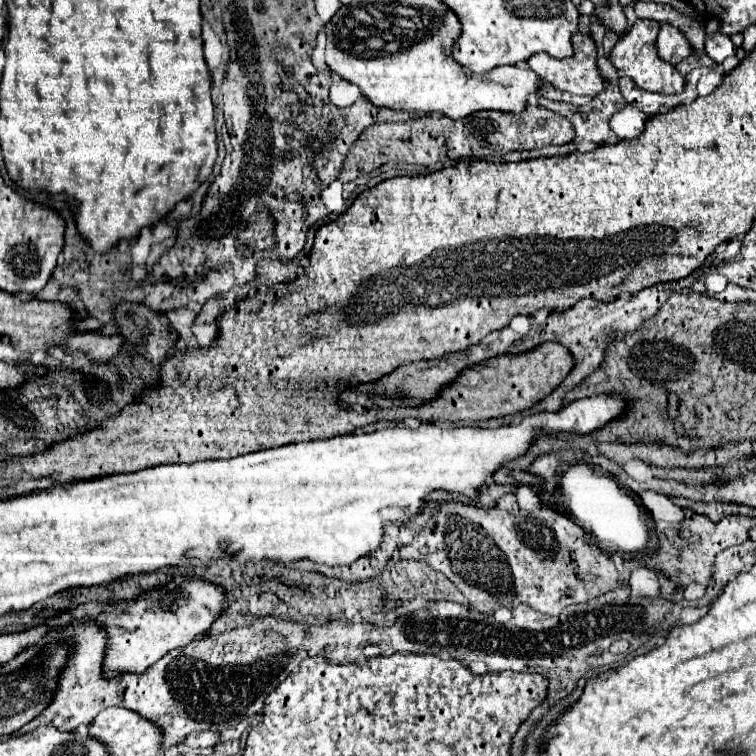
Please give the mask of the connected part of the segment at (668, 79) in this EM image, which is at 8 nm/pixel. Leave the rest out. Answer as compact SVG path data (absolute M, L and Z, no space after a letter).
M636 20L632 30L626 32L612 48L610 60L620 72L630 76L640 88L646 88L650 92L676 94L676 92L684 90L684 76L676 70L674 64L666 64L666 60L660 60L660 56L656 52L658 30L660 30L660 22L656 22L656 20Z

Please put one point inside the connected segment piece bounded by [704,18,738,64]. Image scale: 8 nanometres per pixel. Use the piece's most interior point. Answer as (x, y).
(719, 46)

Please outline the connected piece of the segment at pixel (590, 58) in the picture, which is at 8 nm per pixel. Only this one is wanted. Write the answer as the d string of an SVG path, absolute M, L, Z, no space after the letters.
M574 34L572 38L574 42L574 56L572 58L564 58L564 60L558 60L558 58L552 58L548 54L534 54L530 60L528 60L528 66L544 80L544 82L550 82L554 84L556 88L560 90L566 90L570 94L584 94L584 96L596 96L600 94L604 88L606 88L606 80L602 78L600 70L598 70L598 62L596 62L596 42L586 36L586 34Z

